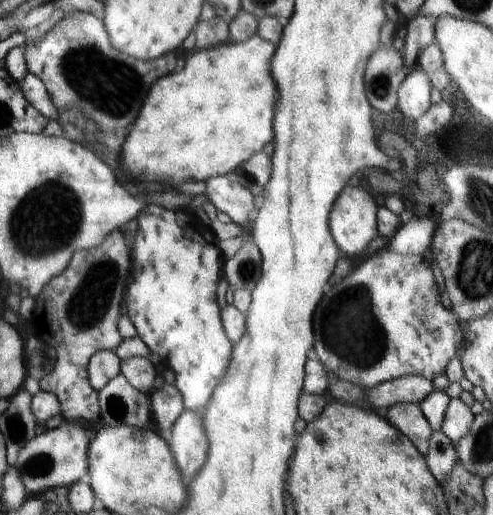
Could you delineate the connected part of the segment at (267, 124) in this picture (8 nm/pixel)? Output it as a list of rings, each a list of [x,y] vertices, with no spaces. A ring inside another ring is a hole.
[[[256,33],[238,44],[229,42],[195,51],[185,61],[182,71],[173,71],[156,79],[143,105],[143,113],[139,113],[126,136],[125,149],[121,147],[125,175],[135,181],[155,177],[155,181],[165,184],[167,190],[173,190],[186,182],[205,182],[217,176],[227,176],[255,151],[263,149],[263,145],[273,139],[275,82],[270,72],[273,53],[275,45]]]

